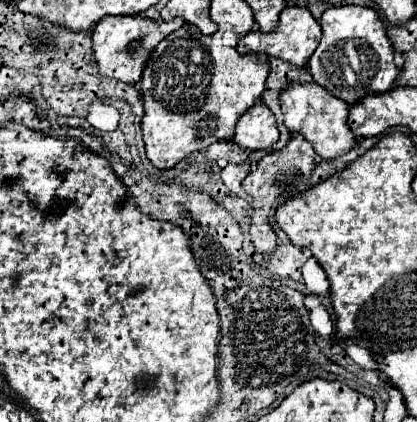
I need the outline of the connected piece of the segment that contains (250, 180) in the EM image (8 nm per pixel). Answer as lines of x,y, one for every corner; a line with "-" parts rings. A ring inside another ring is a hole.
295,136
289,140
289,144
285,148
263,156
257,162
257,170
247,174
247,178
243,180
243,188
253,198
253,216
251,216
249,234
251,234
251,242
255,246
255,252
271,254
277,250
277,236
271,226
275,210
283,202
297,198
311,188
309,180
311,180
313,168
315,168
315,150
311,148
311,144
303,136

